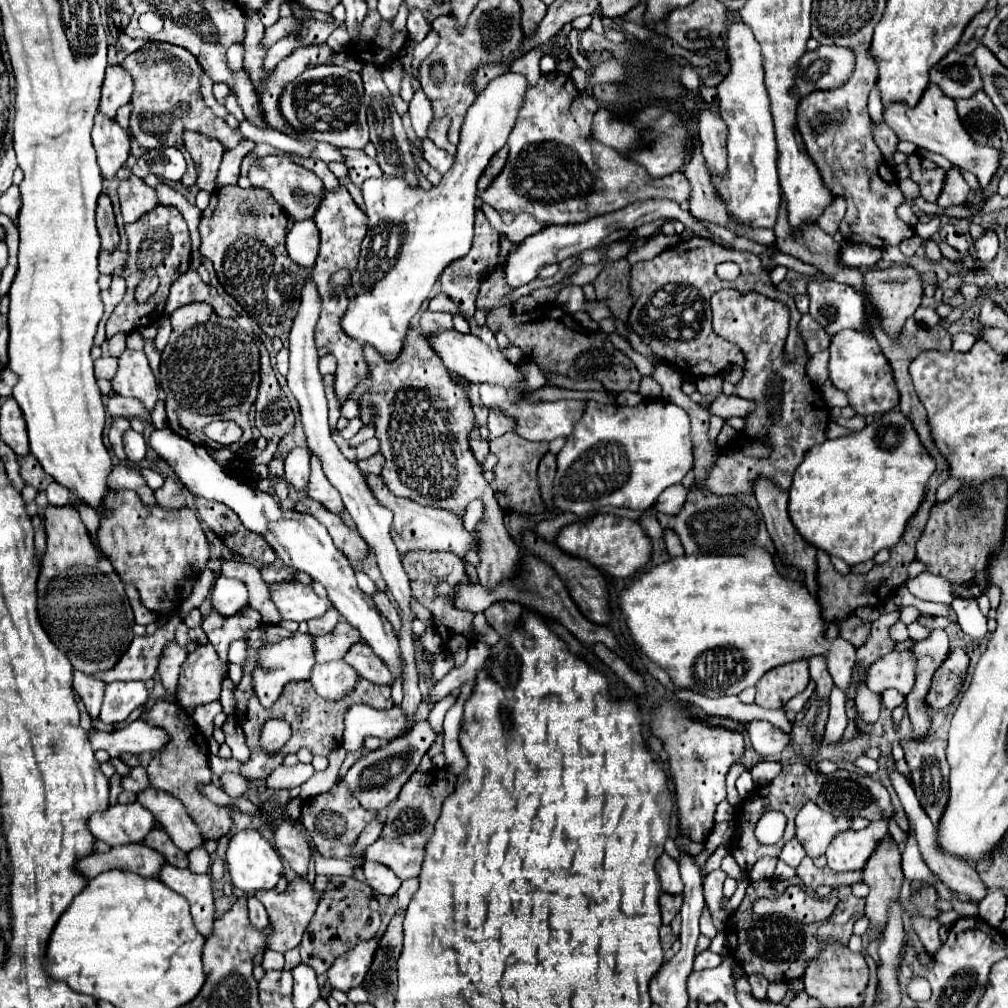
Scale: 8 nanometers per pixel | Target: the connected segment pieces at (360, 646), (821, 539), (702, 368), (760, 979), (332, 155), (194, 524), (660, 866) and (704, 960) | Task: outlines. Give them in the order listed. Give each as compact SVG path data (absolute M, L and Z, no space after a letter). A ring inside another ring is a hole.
M354 643L346 655L344 655L344 661L348 665L352 665L360 677L372 681L372 683L378 683L378 685L390 685L392 683L392 677L390 677L390 671L388 667L382 663L380 657L376 657L372 653L372 649L366 645L366 643Z
M892 409L886 415L876 415L876 419L858 433L828 439L808 449L792 477L788 513L804 541L846 561L848 565L856 565L872 559L880 549L892 547L896 539L900 539L908 515L912 515L912 511L920 505L924 483L930 479L932 469L936 469L936 463L920 445L912 423L908 423L898 409Z
M692 237L676 243L674 247L662 251L650 261L636 263L630 271L630 293L634 299L634 307L628 315L628 327L642 337L642 341L652 349L658 359L678 367L690 377L702 375L718 375L728 365L744 365L742 351L718 337L710 325L710 298L712 293L720 289L729 289L731 285L754 285L754 291L764 293L772 299L784 301L790 307L790 333L786 339L786 353L796 357L806 351L804 341L800 339L796 325L800 321L800 311L794 305L794 299L782 291L778 291L770 281L770 271L762 267L762 261L754 253L726 249L720 243L710 239ZM722 261L738 261L742 273L736 281L720 281L716 277L716 265Z
M750 975L748 977L750 985L752 985L752 995L756 999L766 999L766 987L768 987L768 979L764 975Z
M318 143L318 147L316 147L316 151L314 151L314 159L322 159L322 161L326 161L326 163L332 163L332 161L344 161L344 157L342 157L342 153L336 149L336 147L332 147L332 145L324 145L324 143Z
M114 489L106 493L102 511L108 511L108 513L100 515L100 525L96 531L96 541L98 541L100 551L110 559L120 579L138 589L140 601L146 609L154 611L158 617L174 615L180 607L180 585L186 579L188 571L196 571L196 573L204 571L208 565L208 557L210 557L208 539L194 511L188 507L184 509L148 507L140 501L140 497L134 491L114 491Z
M662 853L656 861L656 873L660 877L660 883L662 883L662 891L668 891L672 895L680 893L684 889L684 883L680 883L680 873L678 873L678 863Z
M702 951L702 953L698 953L696 959L694 959L694 969L696 969L696 971L702 971L702 969L708 969L708 967L718 967L720 961L722 961L720 955L716 955L716 953L712 953L712 951Z

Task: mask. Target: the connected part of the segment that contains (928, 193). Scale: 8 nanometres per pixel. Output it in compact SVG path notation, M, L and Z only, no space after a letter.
M908 155L906 165L910 169L910 179L920 187L920 195L926 201L932 201L934 203L936 197L940 195L940 187L942 187L942 181L944 181L946 171L944 169L924 169L920 165L918 155Z

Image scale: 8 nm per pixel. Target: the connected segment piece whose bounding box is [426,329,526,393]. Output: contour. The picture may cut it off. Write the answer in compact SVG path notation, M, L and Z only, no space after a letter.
M442 329L438 333L432 333L426 337L428 343L432 345L432 349L436 351L436 355L444 361L446 369L470 383L494 383L494 385L502 385L502 387L514 387L518 385L522 389L522 393L526 393L524 385L522 385L522 373L518 369L516 363L510 363L500 351L492 351L486 343L482 343L478 337L474 337L472 333L464 335L456 329Z

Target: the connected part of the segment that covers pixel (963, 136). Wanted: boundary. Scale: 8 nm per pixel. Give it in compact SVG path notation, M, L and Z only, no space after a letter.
M930 83L926 87L926 91L922 93L920 101L914 107L910 107L906 103L890 103L888 107L884 107L884 123L888 123L888 127L898 135L900 141L910 141L916 147L924 147L928 151L940 153L952 165L958 165L960 169L974 173L980 179L982 189L988 185L988 181L992 179L992 175L998 169L1000 153L992 147L980 147L978 143L974 143L970 139L970 135L964 131L964 127L956 115L954 99L946 97L940 91L940 87L936 87L934 83Z

